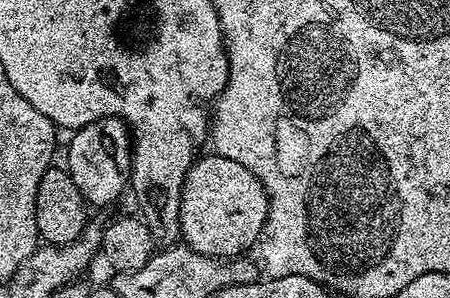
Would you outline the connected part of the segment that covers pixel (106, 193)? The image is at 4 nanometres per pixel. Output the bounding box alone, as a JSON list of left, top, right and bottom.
[65,118,133,206]

